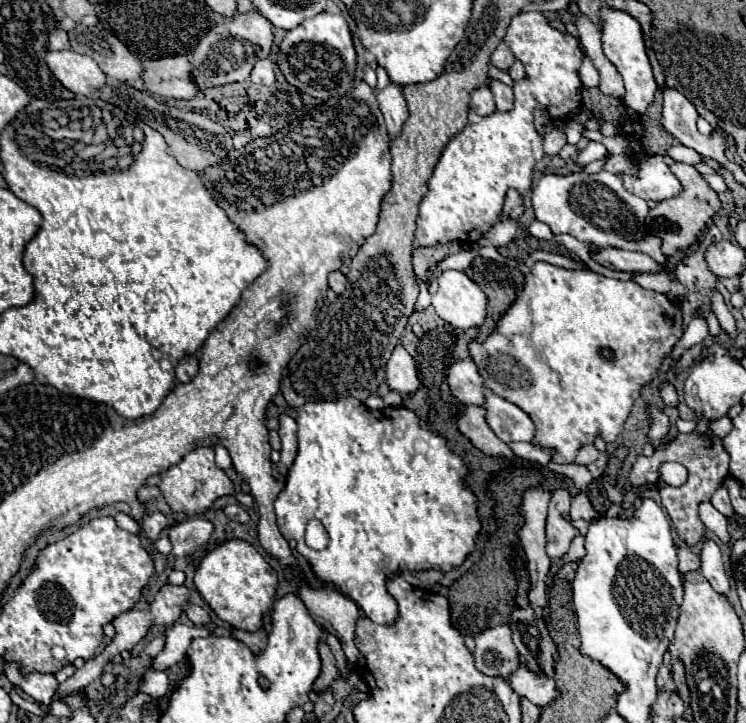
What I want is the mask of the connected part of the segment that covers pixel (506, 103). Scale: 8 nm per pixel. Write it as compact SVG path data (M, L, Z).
M490 77L488 87L490 87L492 95L494 95L494 101L496 101L496 109L498 109L498 111L508 111L508 109L512 109L512 101L514 101L514 97L512 97L512 87L508 87L508 85L504 85L502 81L492 79L492 77Z

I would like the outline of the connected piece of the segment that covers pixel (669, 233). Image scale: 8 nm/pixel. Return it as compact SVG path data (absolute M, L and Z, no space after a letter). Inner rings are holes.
M672 163L672 173L676 175L676 179L680 179L684 191L680 191L680 195L672 197L672 199L664 199L660 201L654 209L648 211L648 223L644 223L646 231L650 235L656 235L662 239L662 253L664 255L674 255L676 249L688 247L692 245L704 231L706 223L718 213L720 209L720 199L718 195L706 185L706 181L700 177L700 173L686 163Z

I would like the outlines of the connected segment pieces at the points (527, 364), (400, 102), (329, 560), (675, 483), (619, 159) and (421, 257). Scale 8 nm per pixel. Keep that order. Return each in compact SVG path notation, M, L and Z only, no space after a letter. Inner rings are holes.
M538 261L530 269L530 273L524 275L522 289L516 293L516 299L504 311L504 315L496 321L496 329L492 331L492 335L488 335L488 339L482 341L482 343L476 341L476 339L470 341L468 349L470 349L470 355L472 355L474 363L476 363L476 367L480 367L480 375L484 375L484 383L488 383L488 389L492 393L500 395L502 399L512 399L512 403L516 403L516 407L520 407L522 411L526 411L530 415L530 419L536 425L532 445L536 445L540 449L550 449L554 463L572 463L574 457L576 457L576 451L584 443L592 443L598 433L602 433L604 441L614 441L618 437L618 433L622 431L622 425L624 425L624 421L626 421L634 401L640 395L640 387L644 383L650 383L654 379L654 375L658 375L662 361L672 351L676 339L680 339L680 335L682 335L682 323L680 323L680 315L678 313L680 313L680 305L668 301L662 293L642 289L634 281L618 281L618 279L610 279L610 277L598 275L594 271L568 271L568 269L562 269L562 267ZM604 347L612 349L612 353L614 353L612 361L608 361L602 355Z
M388 85L376 93L376 99L378 99L378 107L384 115L390 137L400 135L400 129L402 129L404 121L408 119L408 107L406 107L404 95L402 95L402 89L398 85Z
M340 399L334 403L306 403L304 407L298 409L298 457L294 459L294 465L288 471L286 477L286 487L280 491L280 495L276 497L276 519L278 519L278 527L280 533L284 533L284 537L296 539L298 545L298 553L304 555L310 565L312 571L316 573L316 577L324 579L326 583L334 585L338 591L342 591L344 595L348 595L350 599L356 599L356 605L362 607L364 615L370 617L376 623L392 623L396 619L396 603L394 599L386 593L386 581L394 575L398 575L400 571L424 571L424 569L438 569L438 571L450 571L454 567L458 567L466 555L472 551L476 533L480 531L480 521L476 515L476 497L464 489L464 475L466 475L466 467L462 463L462 459L458 455L454 455L448 447L446 441L426 429L420 429L418 417L408 411L408 409L398 409L398 407L386 407L384 411L370 411L362 401L358 399ZM310 519L320 519L326 533L328 533L328 547L322 551L314 551L306 545L304 541L304 531Z
M664 463L660 467L660 481L672 487L680 487L688 479L688 471L682 463Z
M610 155L604 169L618 175L636 175L636 167L628 155Z
M458 241L440 245L440 247L416 247L416 249L414 249L414 255L412 255L414 273L418 275L418 279L422 279L424 273L426 273L426 269L428 269L430 265L436 265L436 263L442 261L446 255L458 253L460 249L462 249L462 243L458 243Z

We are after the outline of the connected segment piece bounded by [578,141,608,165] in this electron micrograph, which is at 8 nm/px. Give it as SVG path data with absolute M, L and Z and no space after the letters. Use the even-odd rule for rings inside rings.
M590 143L582 153L580 153L580 157L578 157L578 163L580 165L586 165L586 161L590 163L590 161L594 161L594 159L600 159L600 157L604 157L608 151L600 145L600 143Z

